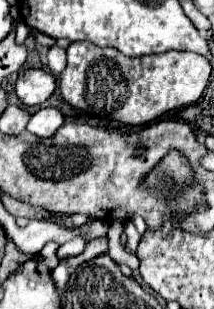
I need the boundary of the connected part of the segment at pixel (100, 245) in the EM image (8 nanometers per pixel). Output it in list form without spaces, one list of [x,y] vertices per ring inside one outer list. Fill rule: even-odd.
[[[106,237],[96,239],[96,241],[90,241],[90,243],[86,245],[84,253],[80,253],[78,257],[72,257],[72,259],[68,261],[68,265],[76,269],[76,267],[78,267],[78,265],[82,265],[84,261],[90,261],[90,259],[94,259],[94,257],[102,255],[102,253],[106,253]]]

